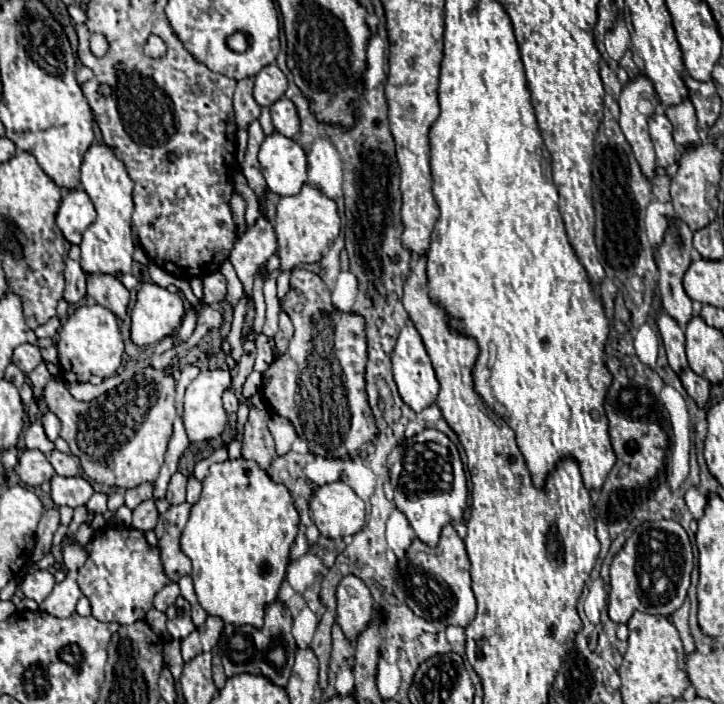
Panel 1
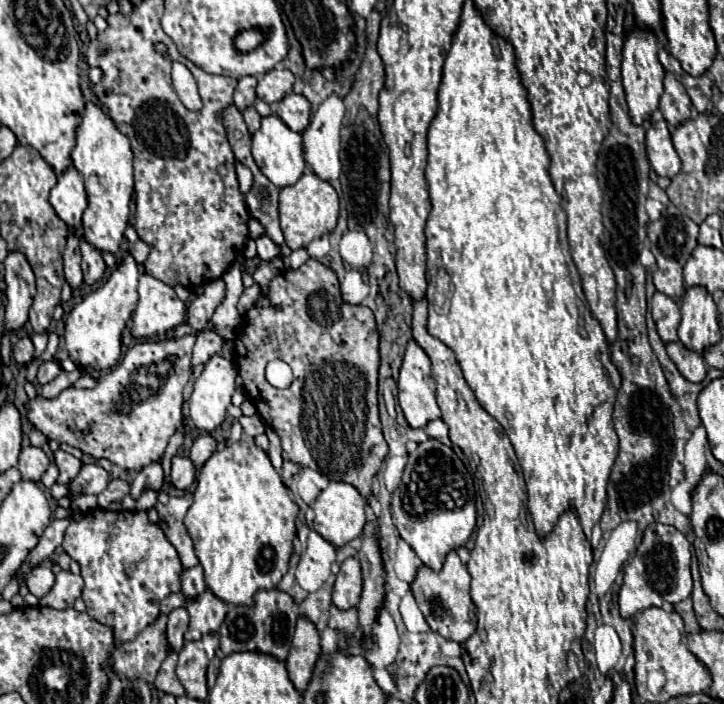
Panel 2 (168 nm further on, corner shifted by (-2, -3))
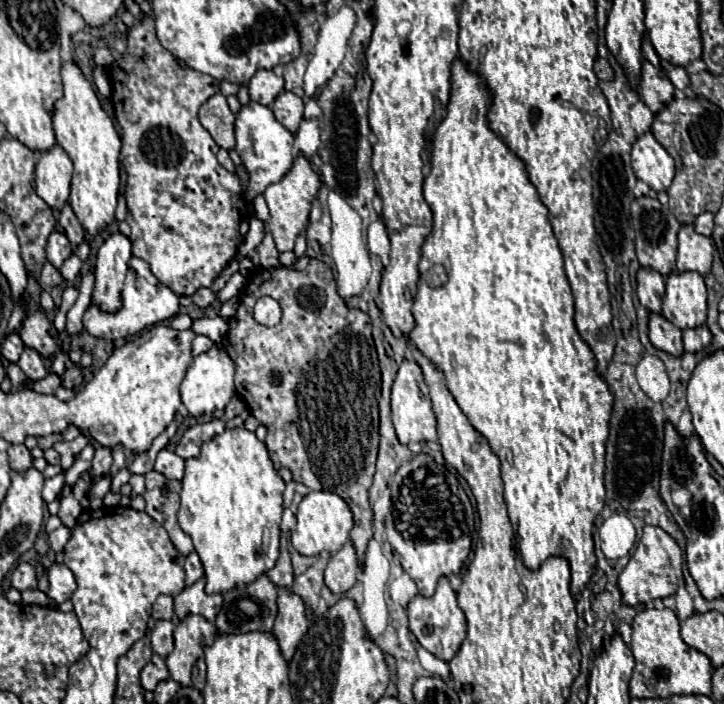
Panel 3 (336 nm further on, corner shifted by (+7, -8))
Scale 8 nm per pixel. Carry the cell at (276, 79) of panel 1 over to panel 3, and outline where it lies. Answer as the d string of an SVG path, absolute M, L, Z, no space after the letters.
M259 70L247 84L251 100L263 106L271 106L275 96L283 90L283 78L277 76L273 70Z

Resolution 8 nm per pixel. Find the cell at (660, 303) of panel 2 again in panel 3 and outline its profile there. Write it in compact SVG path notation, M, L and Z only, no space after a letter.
M641 268L637 274L637 296L643 308L649 312L661 314L663 304L663 292L665 292L665 278L659 276L659 272Z

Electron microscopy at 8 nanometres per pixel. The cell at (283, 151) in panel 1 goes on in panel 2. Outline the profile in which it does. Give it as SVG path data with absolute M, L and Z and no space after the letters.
M268 115L260 119L260 129L252 135L252 157L260 171L276 185L276 187L288 187L294 185L304 169L304 151L302 151L302 135L292 131L278 115Z

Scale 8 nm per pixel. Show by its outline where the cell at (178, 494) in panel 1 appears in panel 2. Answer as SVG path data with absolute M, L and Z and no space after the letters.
M180 455L172 457L170 479L178 489L190 489L194 483L194 475L196 475L196 467L188 457L180 457Z

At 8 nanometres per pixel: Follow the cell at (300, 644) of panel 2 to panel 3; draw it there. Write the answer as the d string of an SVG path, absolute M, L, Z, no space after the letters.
M279 588L279 614L275 620L273 636L279 642L281 654L291 662L299 642L309 630L309 620L305 616L305 604L287 588Z

